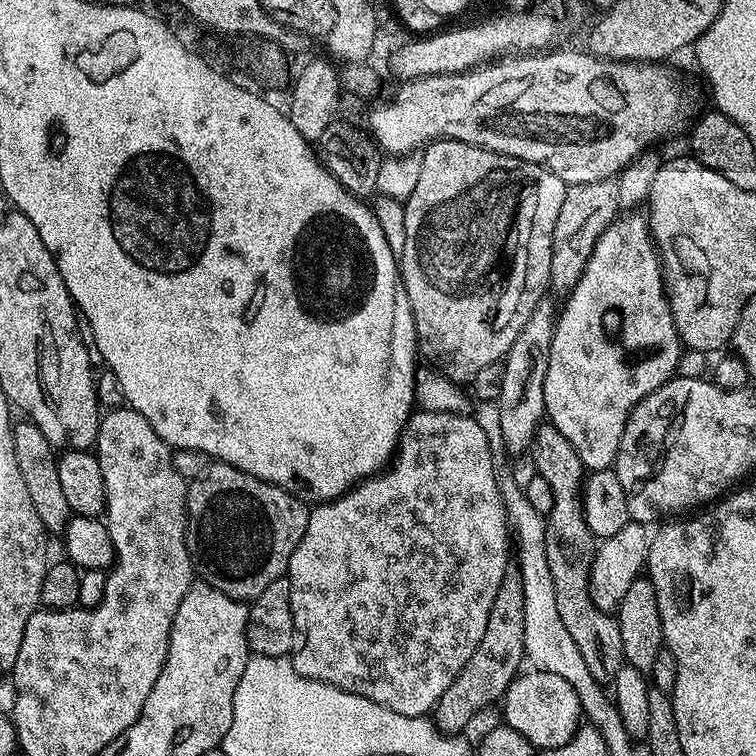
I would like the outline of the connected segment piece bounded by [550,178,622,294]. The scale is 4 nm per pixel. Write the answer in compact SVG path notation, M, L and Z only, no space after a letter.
M618 179L599 180L585 184L569 184L564 189L562 210L558 210L558 222L552 235L552 257L550 258L550 288L553 293L571 292L582 278L582 270L598 242L598 238L621 215L618 202Z

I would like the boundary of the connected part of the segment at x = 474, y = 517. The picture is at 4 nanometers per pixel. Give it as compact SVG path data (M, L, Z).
M416 410L400 431L400 440L387 471L361 480L349 492L344 492L334 500L317 503L309 511L306 534L302 534L302 542L298 542L286 573L290 582L290 606L298 637L290 659L298 674L332 684L362 698L370 698L370 702L378 702L378 706L386 706L386 710L394 710L394 714L428 716L435 709L438 698L446 694L446 686L458 678L462 666L470 662L470 654L474 654L482 634L486 634L486 618L490 618L494 594L498 594L498 586L502 586L502 574L506 574L510 566L508 511L504 509L504 499L500 493L501 481L496 480L496 464L492 459L494 453L490 442L486 434L482 434L482 426L478 426L471 415Z

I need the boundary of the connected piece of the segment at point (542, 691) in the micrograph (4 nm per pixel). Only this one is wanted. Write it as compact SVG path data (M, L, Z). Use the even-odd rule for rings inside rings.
M539 670L526 672L517 675L503 694L503 723L518 730L518 734L522 734L522 738L529 740L537 750L557 748L570 742L582 724L580 703L578 694L574 694L574 686L570 686L566 678L558 678L558 674Z

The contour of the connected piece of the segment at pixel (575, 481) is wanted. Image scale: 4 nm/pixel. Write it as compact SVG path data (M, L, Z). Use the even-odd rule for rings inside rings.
M541 423L532 440L530 457L536 463L535 475L546 478L550 494L554 494L554 506L544 521L546 526L546 563L550 565L550 578L554 578L554 598L558 601L558 614L562 614L562 626L566 626L582 662L599 682L611 682L614 674L624 665L622 637L617 617L594 606L588 589L588 570L594 555L594 537L586 526L582 489L586 469L578 458L574 446L552 423Z

